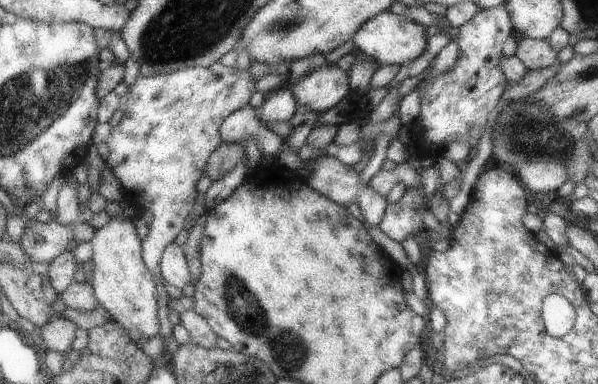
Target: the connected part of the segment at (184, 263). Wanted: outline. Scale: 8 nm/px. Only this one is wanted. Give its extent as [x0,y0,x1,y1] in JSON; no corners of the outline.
[160,242,192,289]

